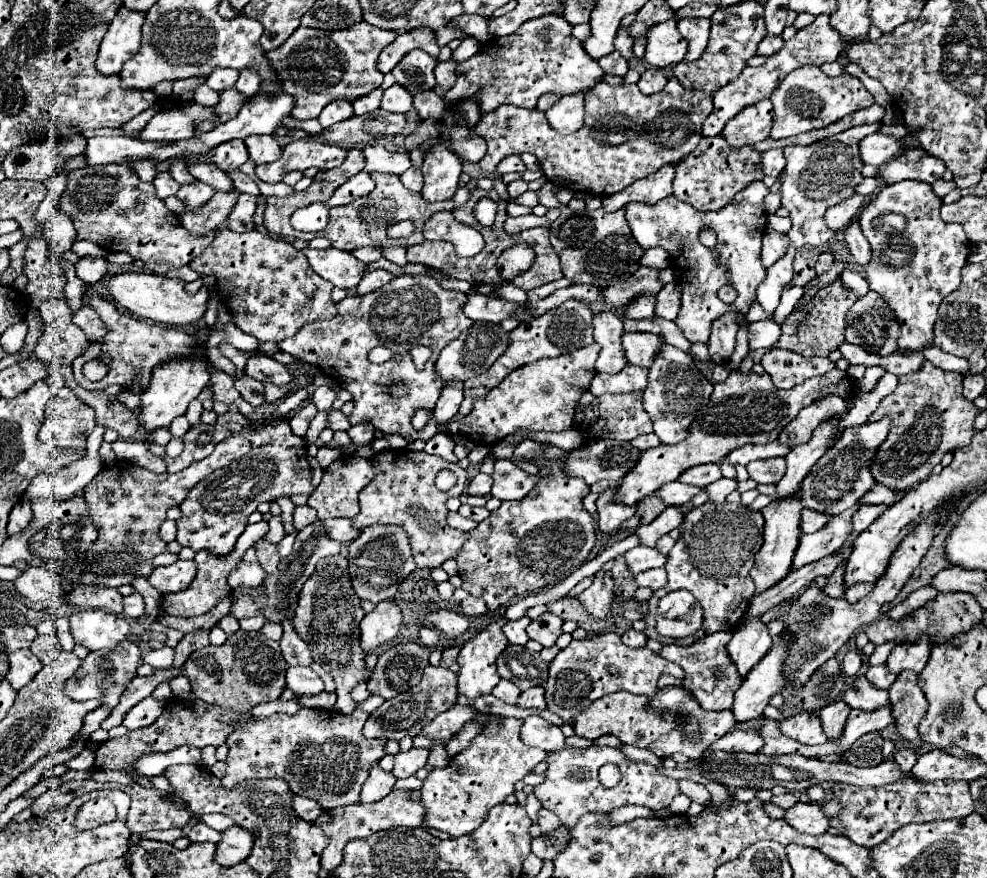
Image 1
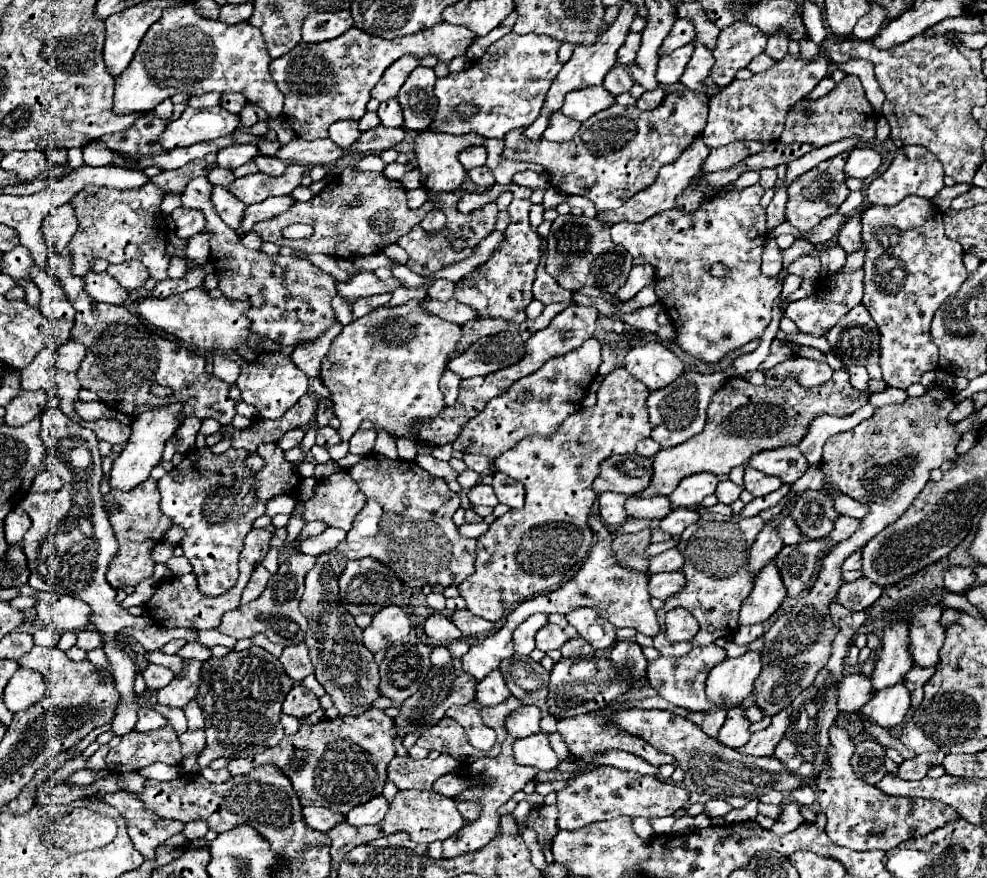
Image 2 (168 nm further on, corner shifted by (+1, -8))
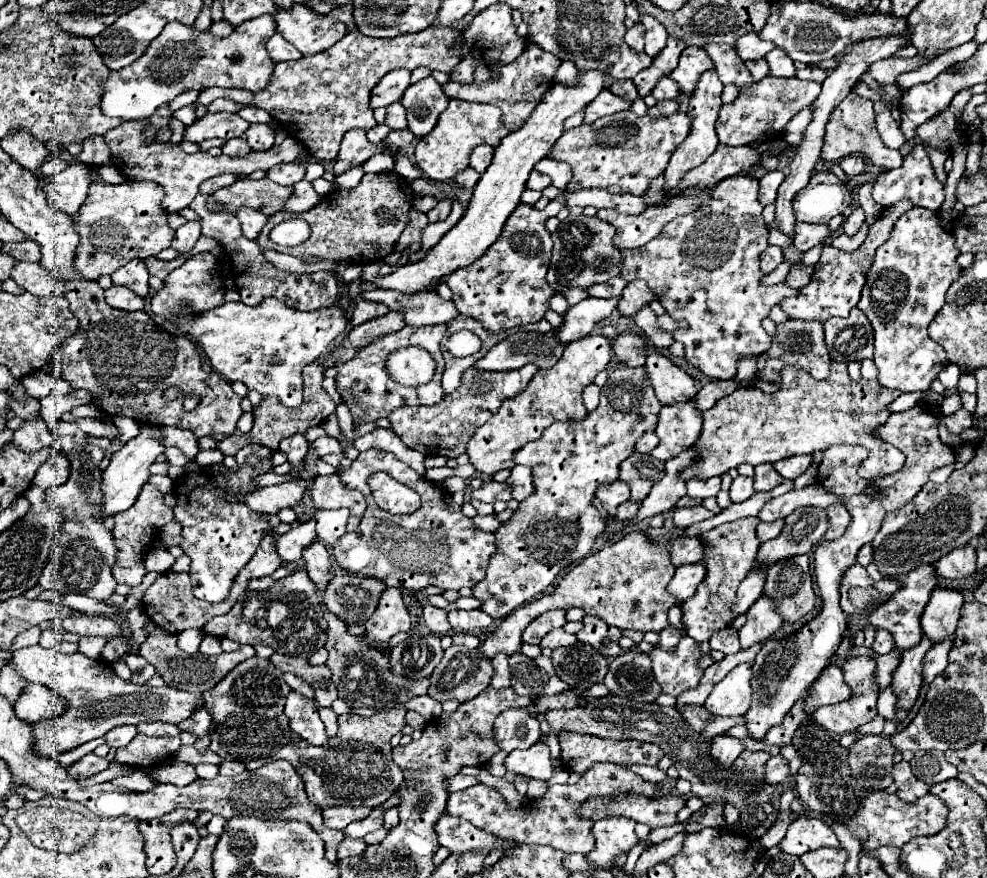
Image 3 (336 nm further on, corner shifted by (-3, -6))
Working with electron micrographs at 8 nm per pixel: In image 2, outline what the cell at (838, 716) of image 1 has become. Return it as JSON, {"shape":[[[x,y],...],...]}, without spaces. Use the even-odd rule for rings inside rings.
{"shape":[[[832,726],[830,728],[830,748],[828,764],[822,776],[816,780],[816,800],[818,808],[828,816],[826,834],[828,838],[842,848],[850,850],[892,850],[898,844],[924,836],[950,820],[958,818],[958,812],[938,800],[926,798],[898,798],[880,792],[876,786],[864,784],[854,776],[850,758],[854,754],[854,742],[848,732]]]}

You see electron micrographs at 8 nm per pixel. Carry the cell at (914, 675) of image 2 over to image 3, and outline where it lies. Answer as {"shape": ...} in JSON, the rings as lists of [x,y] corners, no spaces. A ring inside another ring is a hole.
{"shape":[[[948,638],[948,642],[942,642],[940,646],[932,646],[926,656],[924,656],[924,662],[922,662],[922,678],[924,682],[932,682],[946,666],[948,666],[948,650],[952,648],[952,640],[954,638]]]}

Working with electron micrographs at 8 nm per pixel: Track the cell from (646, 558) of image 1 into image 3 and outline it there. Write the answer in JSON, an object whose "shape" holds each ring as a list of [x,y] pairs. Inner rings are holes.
{"shape":[[[698,536],[694,538],[678,538],[672,542],[672,550],[670,550],[670,562],[674,566],[682,566],[682,564],[694,564],[700,562],[700,540]]]}

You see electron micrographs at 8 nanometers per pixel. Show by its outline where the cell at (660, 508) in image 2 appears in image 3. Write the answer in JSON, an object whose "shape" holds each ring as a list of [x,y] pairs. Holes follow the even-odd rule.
{"shape":[[[628,500],[628,502],[624,502],[624,504],[618,506],[618,514],[616,514],[616,518],[618,518],[618,520],[630,520],[630,518],[636,518],[638,510],[640,510],[640,504]]]}

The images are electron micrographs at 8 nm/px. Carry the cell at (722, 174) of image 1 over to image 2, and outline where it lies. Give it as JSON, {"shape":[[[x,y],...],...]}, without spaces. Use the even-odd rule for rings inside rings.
{"shape":[[[746,172],[746,174],[742,174],[742,176],[740,176],[740,180],[732,182],[732,186],[728,186],[726,190],[732,190],[732,188],[748,188],[748,186],[758,184],[758,180],[760,180],[758,172]]]}

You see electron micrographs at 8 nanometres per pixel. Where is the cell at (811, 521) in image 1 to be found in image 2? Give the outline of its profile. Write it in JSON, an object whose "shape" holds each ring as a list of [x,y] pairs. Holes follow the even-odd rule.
{"shape":[[[786,516],[784,520],[780,520],[780,528],[778,528],[778,536],[784,544],[798,544],[802,540],[802,534],[800,534],[800,528],[796,526],[796,522]]]}

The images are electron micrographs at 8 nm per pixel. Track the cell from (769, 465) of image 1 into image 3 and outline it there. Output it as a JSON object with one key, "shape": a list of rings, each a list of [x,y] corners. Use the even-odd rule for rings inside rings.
{"shape":[[[760,464],[754,470],[756,470],[756,476],[754,476],[754,490],[756,492],[772,490],[774,486],[778,486],[782,482],[780,474],[774,470],[772,464]]]}

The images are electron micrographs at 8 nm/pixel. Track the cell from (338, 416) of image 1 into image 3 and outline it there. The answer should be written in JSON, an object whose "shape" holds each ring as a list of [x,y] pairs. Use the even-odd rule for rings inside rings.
{"shape":[[[322,436],[322,438],[314,440],[310,444],[310,448],[314,450],[316,456],[326,456],[326,454],[332,454],[332,452],[340,452],[342,450],[340,442],[336,438],[332,438],[332,436]]]}

